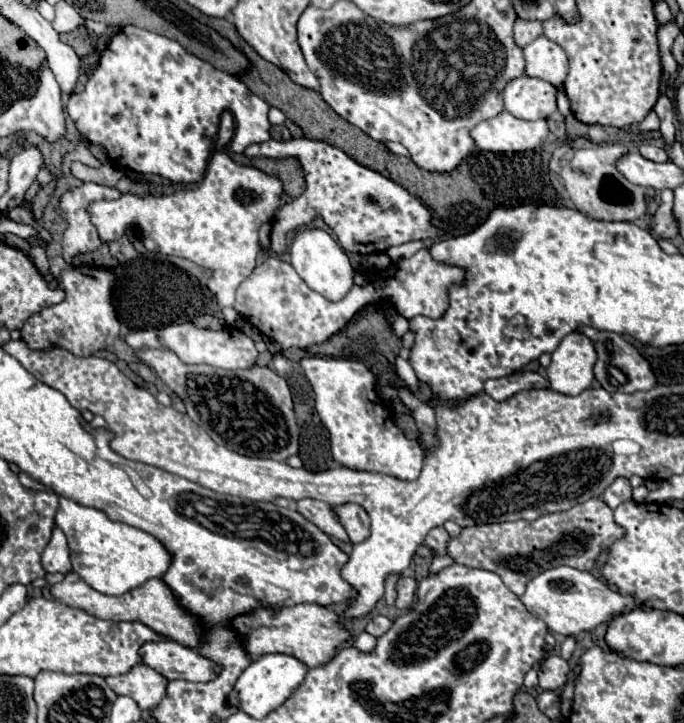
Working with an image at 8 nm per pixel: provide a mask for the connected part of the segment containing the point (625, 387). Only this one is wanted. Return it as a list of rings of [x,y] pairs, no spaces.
[[[580,325],[578,331],[586,337],[592,339],[594,349],[598,353],[598,361],[596,361],[596,379],[602,383],[602,387],[610,393],[620,391],[620,393],[634,393],[634,391],[648,391],[654,387],[656,377],[650,369],[650,363],[636,351],[634,345],[630,345],[626,339],[622,339],[622,335],[618,333],[610,333],[610,331],[598,331],[594,327],[584,327]]]

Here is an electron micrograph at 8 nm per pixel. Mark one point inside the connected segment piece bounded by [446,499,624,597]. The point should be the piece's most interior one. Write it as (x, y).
(518, 551)

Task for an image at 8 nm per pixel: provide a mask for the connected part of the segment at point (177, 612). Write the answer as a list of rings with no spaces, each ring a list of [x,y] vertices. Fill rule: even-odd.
[[[68,573],[64,577],[64,581],[56,583],[50,587],[50,593],[56,601],[74,607],[74,609],[82,609],[98,619],[110,619],[110,621],[140,621],[144,625],[148,625],[152,631],[184,645],[190,649],[198,649],[200,643],[200,629],[198,629],[198,619],[194,615],[190,615],[186,609],[182,609],[176,601],[176,597],[172,595],[172,591],[168,589],[168,585],[162,579],[148,579],[144,585],[120,595],[120,597],[112,597],[112,595],[104,595],[98,593],[96,589],[92,589],[88,583],[84,583],[76,573]]]

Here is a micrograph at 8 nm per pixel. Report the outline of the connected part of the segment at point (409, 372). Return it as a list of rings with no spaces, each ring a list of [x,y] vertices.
[[[396,357],[396,371],[398,371],[398,375],[408,383],[408,387],[412,389],[412,391],[416,391],[418,389],[418,379],[416,379],[416,373],[414,373],[414,369],[410,367],[410,363],[406,361],[406,359],[402,359],[402,357]]]

